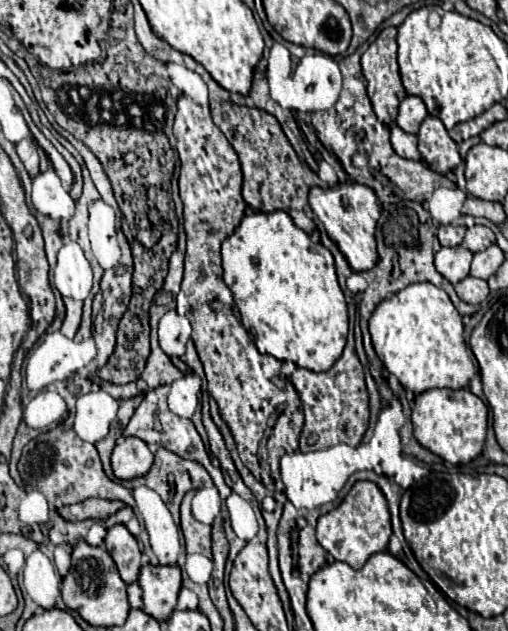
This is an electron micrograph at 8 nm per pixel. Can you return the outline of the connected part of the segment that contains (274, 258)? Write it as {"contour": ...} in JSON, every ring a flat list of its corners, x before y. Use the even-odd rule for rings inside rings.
{"contour":[[258,212,244,216,234,234,222,242,222,266,224,282,234,294,234,302,242,316,242,326,248,330,248,336,262,354,270,354,282,362,290,360,296,366,308,368,312,372,326,372,332,368,346,346,348,310,346,298,336,278,334,258,328,248,324,248,320,242,314,244,304,230,298,232,296,224,286,212]]}

